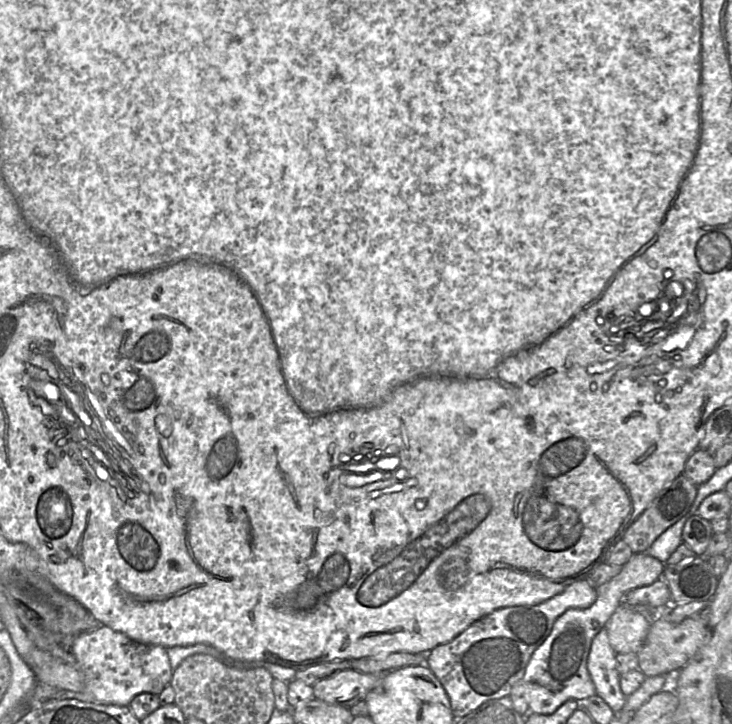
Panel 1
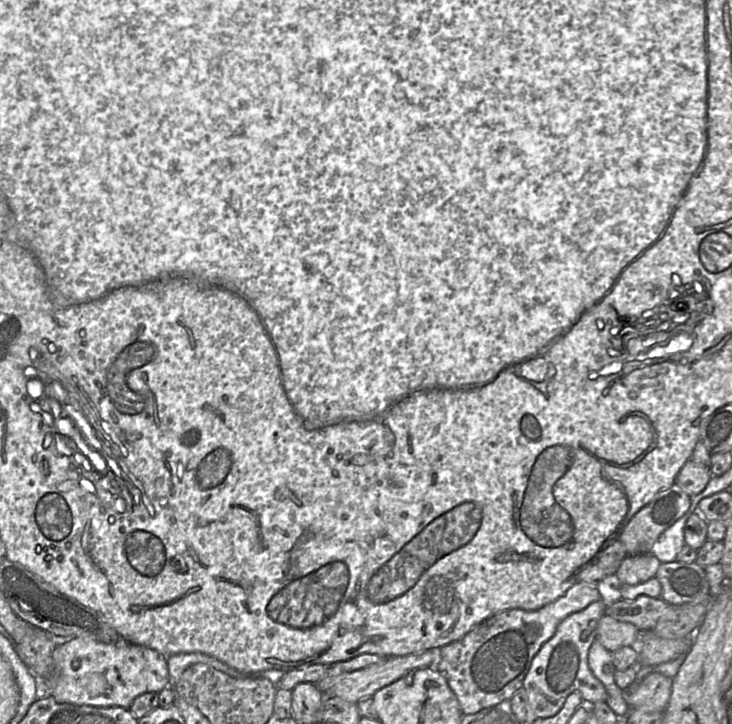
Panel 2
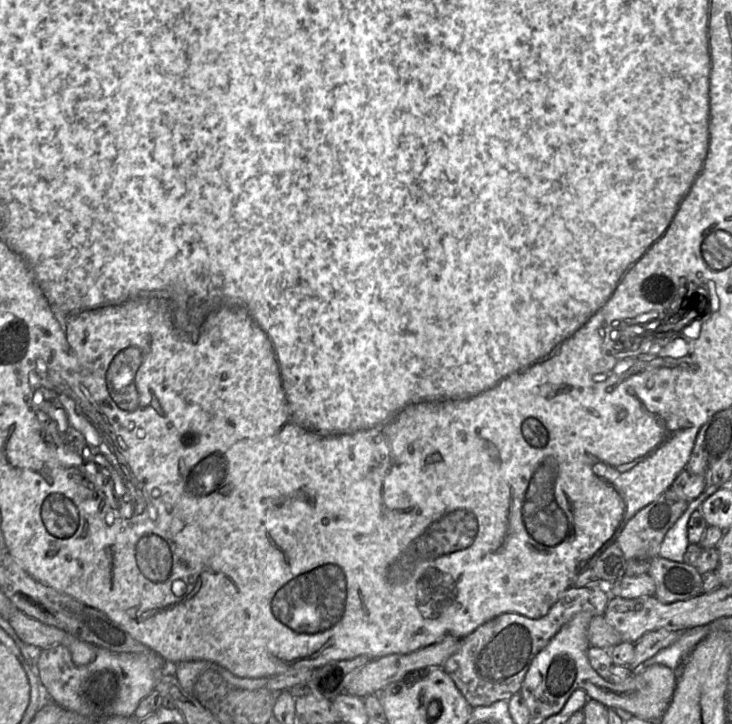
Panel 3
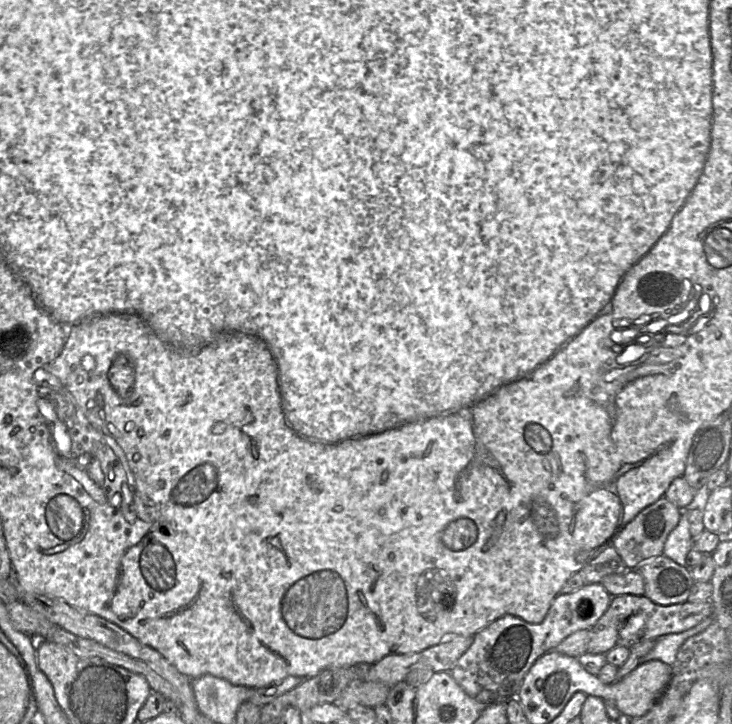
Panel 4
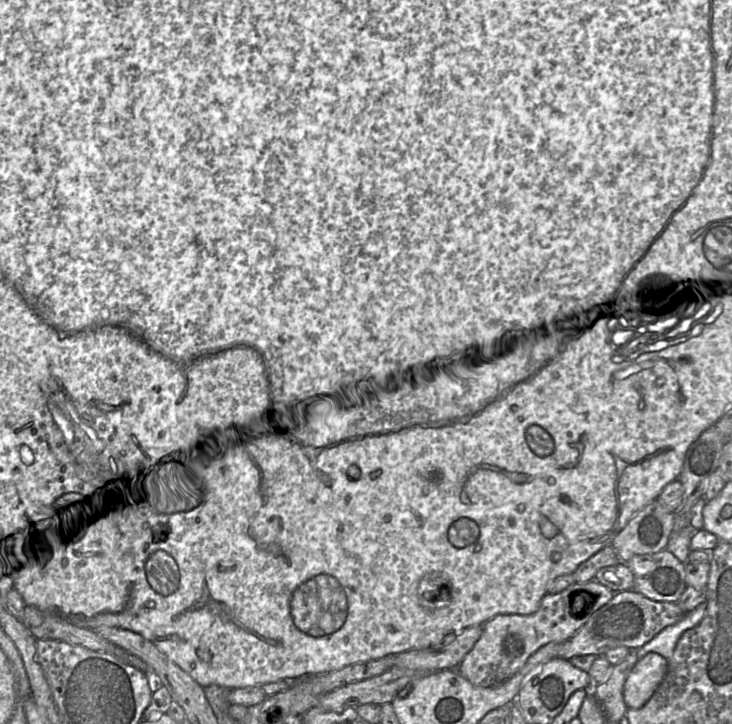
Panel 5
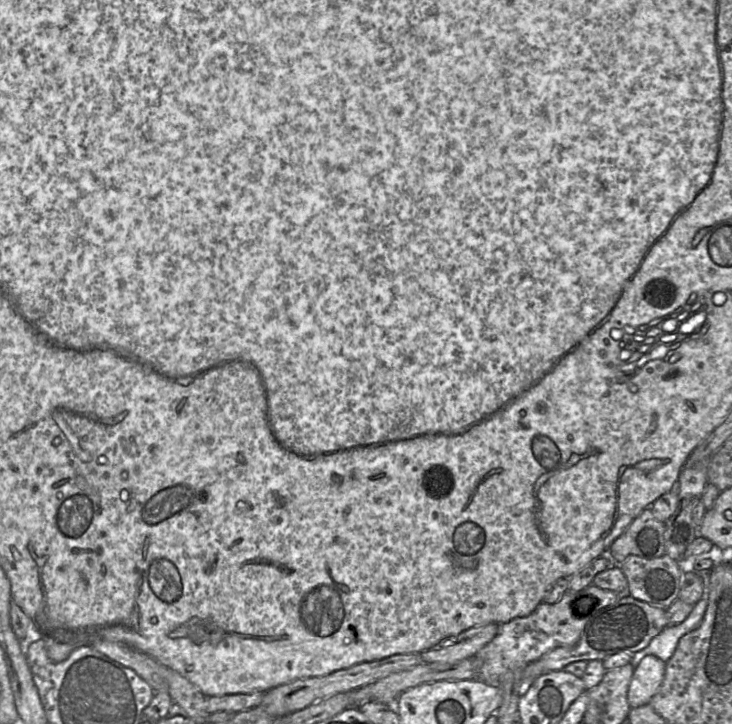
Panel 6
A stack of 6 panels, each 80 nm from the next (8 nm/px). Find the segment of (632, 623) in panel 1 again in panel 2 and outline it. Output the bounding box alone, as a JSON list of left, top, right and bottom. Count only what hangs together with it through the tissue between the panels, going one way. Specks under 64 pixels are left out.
[596,614,641,653]

